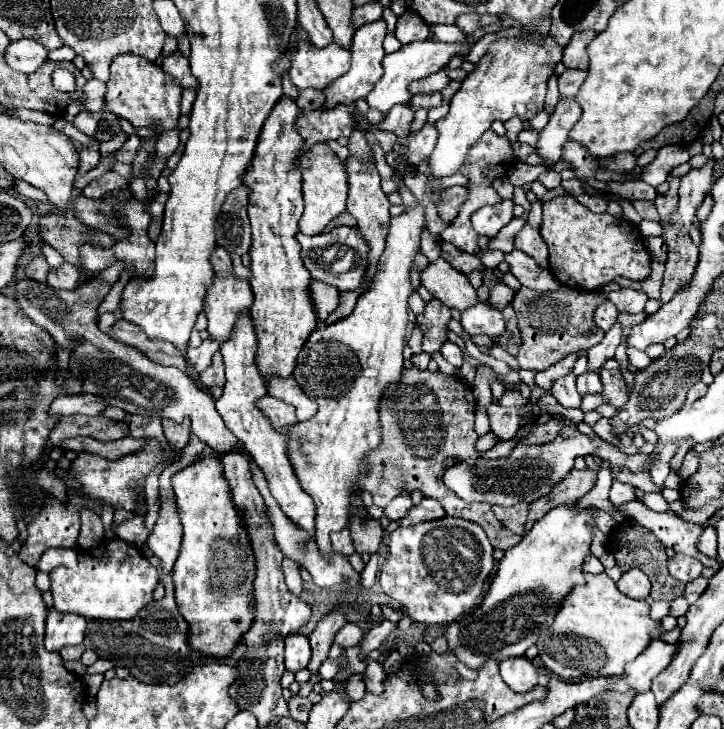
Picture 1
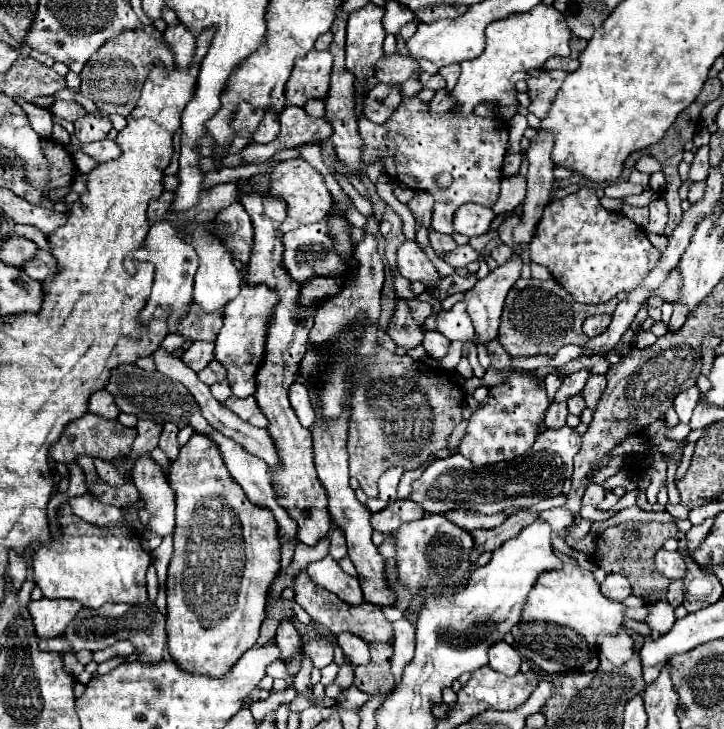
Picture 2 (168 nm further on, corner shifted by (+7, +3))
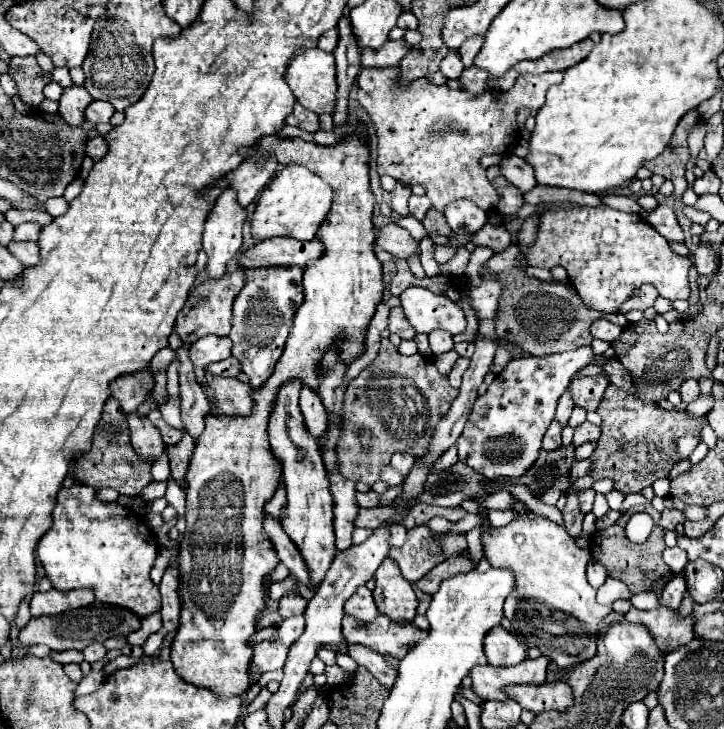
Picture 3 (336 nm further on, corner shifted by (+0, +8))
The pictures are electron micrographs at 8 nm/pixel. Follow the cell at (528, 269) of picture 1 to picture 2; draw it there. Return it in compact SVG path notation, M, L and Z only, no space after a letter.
M500 243L500 245L496 245L496 247L490 251L490 255L496 259L496 263L498 263L498 265L502 265L504 261L508 261L508 257L512 255L512 251L510 251L510 247L508 247L508 245Z

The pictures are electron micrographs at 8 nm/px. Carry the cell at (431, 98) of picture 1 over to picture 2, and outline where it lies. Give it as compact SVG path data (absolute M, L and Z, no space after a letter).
M422 73L420 75L420 81L422 81L422 85L424 87L430 87L430 89L442 89L442 87L446 87L446 81L444 81L444 77L440 75L440 73L436 73L436 75L428 75L428 73Z

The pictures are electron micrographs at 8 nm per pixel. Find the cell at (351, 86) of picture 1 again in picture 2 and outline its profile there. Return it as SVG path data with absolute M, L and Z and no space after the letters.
M368 3L348 17L346 33L346 69L356 75L358 81L374 77L374 65L384 55L382 41L386 31L382 27L384 9Z

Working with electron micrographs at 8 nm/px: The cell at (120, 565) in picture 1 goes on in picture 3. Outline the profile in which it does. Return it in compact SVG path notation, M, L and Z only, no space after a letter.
M75 484L59 490L53 526L39 540L37 556L57 590L89 588L99 602L129 608L137 616L149 616L161 608L159 588L149 578L157 556L153 530L117 502L97 500L91 486Z

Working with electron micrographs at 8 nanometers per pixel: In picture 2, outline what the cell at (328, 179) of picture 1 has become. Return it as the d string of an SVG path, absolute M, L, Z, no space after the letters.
M300 157L298 159L288 159L288 161L282 161L282 163L274 165L274 169L270 173L268 195L280 197L280 199L286 201L288 215L286 215L284 223L280 225L282 233L294 231L300 225L308 225L308 223L316 223L316 221L326 219L330 209L332 209L332 205L334 205L334 199L332 199L330 191L326 189L322 175L310 163L306 163Z

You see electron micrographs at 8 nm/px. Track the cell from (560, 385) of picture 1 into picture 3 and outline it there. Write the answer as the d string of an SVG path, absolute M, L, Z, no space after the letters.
M553 420L551 426L549 426L549 430L547 430L547 434L545 434L545 438L543 438L543 448L545 450L559 448L559 444L561 444L561 430L563 430L561 422Z

